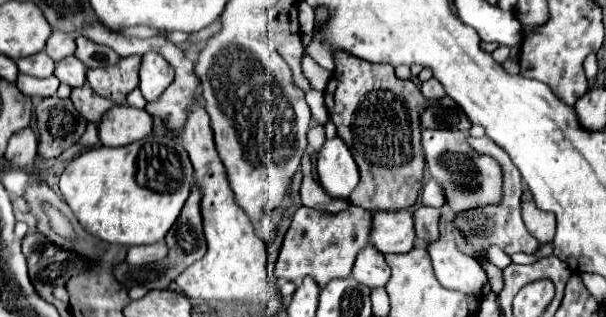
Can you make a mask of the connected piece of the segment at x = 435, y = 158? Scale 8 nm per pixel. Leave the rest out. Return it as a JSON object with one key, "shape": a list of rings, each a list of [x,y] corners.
{"shape":[[[423,131],[421,145],[425,151],[425,163],[429,167],[429,173],[443,187],[445,201],[453,215],[459,215],[469,209],[483,209],[501,201],[503,169],[495,159],[473,151],[465,141],[463,131]]]}

